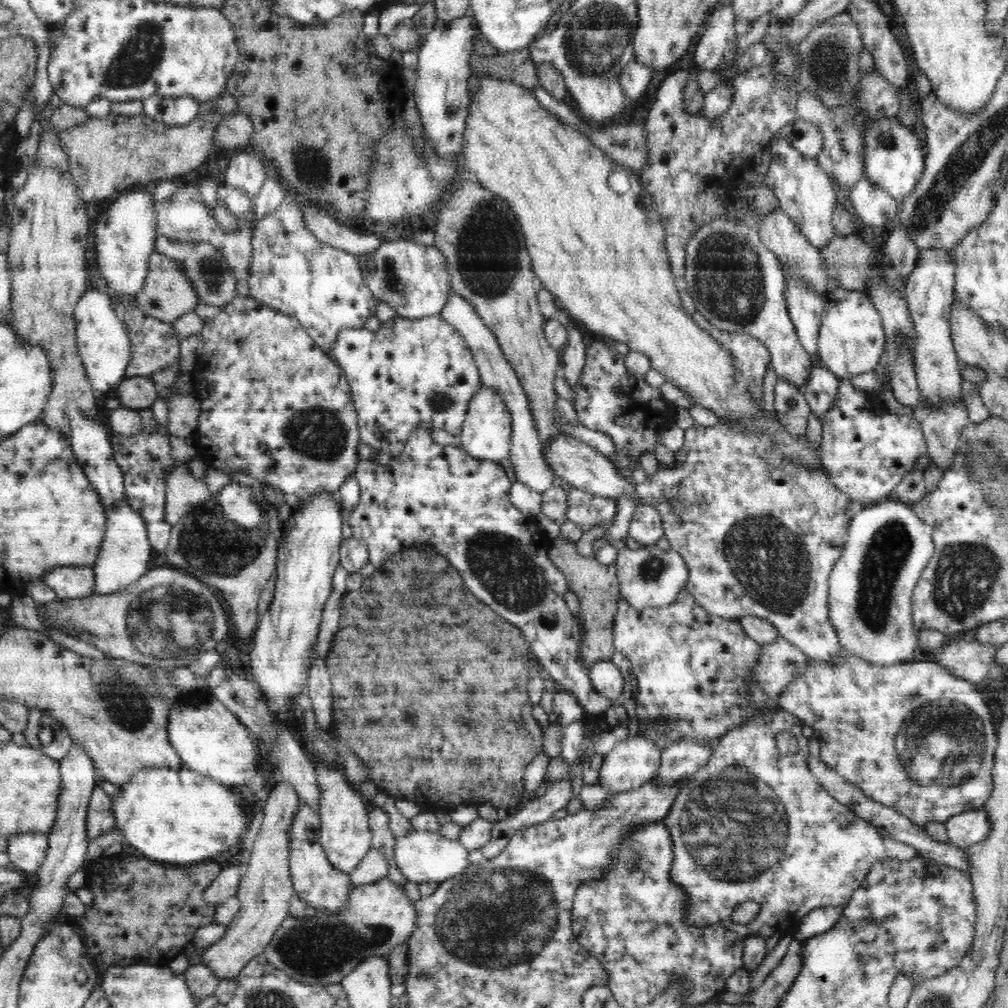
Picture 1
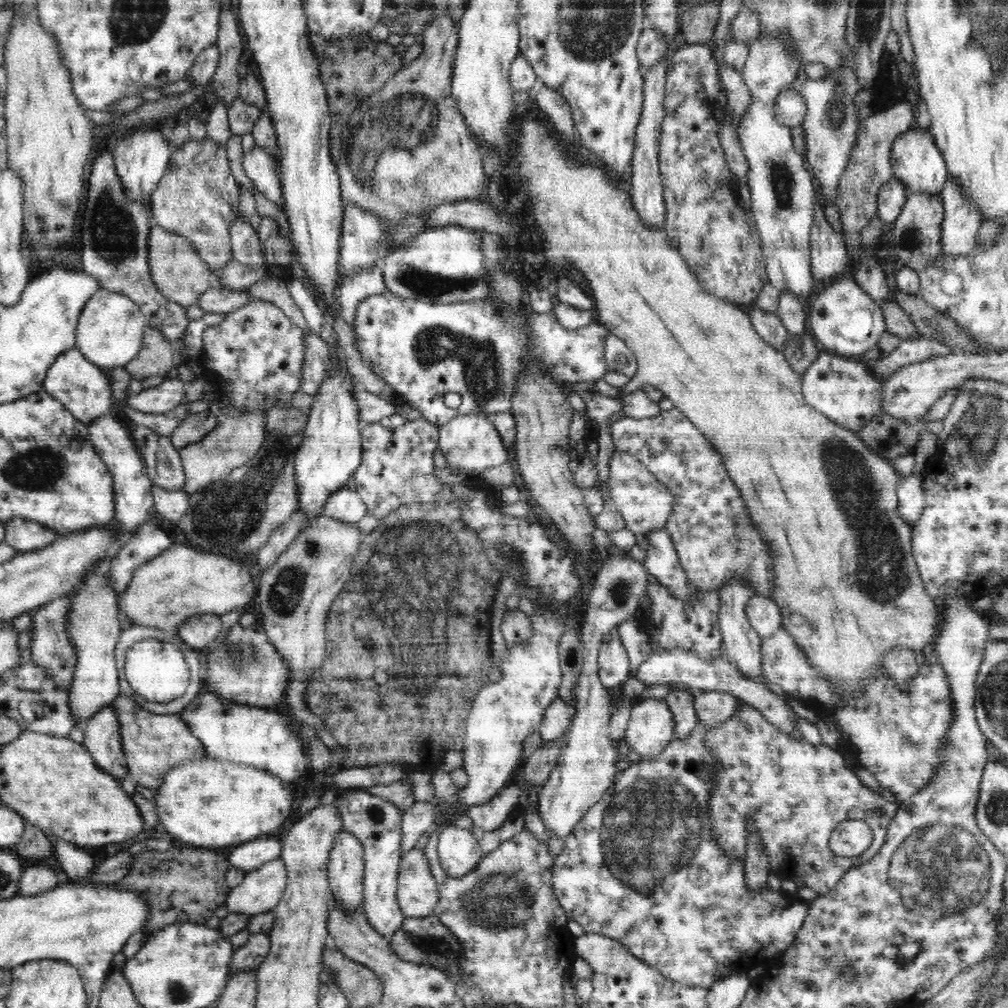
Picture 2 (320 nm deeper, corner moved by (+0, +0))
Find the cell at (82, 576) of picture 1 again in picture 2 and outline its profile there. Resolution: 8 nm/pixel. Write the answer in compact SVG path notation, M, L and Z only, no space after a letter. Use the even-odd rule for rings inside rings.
M12 517L5 524L4 542L14 547L17 551L40 550L47 544L56 540L57 533L54 529L32 521L32 519L20 519Z

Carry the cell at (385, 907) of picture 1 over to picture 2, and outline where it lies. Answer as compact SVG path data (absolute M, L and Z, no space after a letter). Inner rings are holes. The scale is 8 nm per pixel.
M412 848L398 869L397 900L405 917L424 918L439 902L439 885L430 871L430 862L420 848Z

